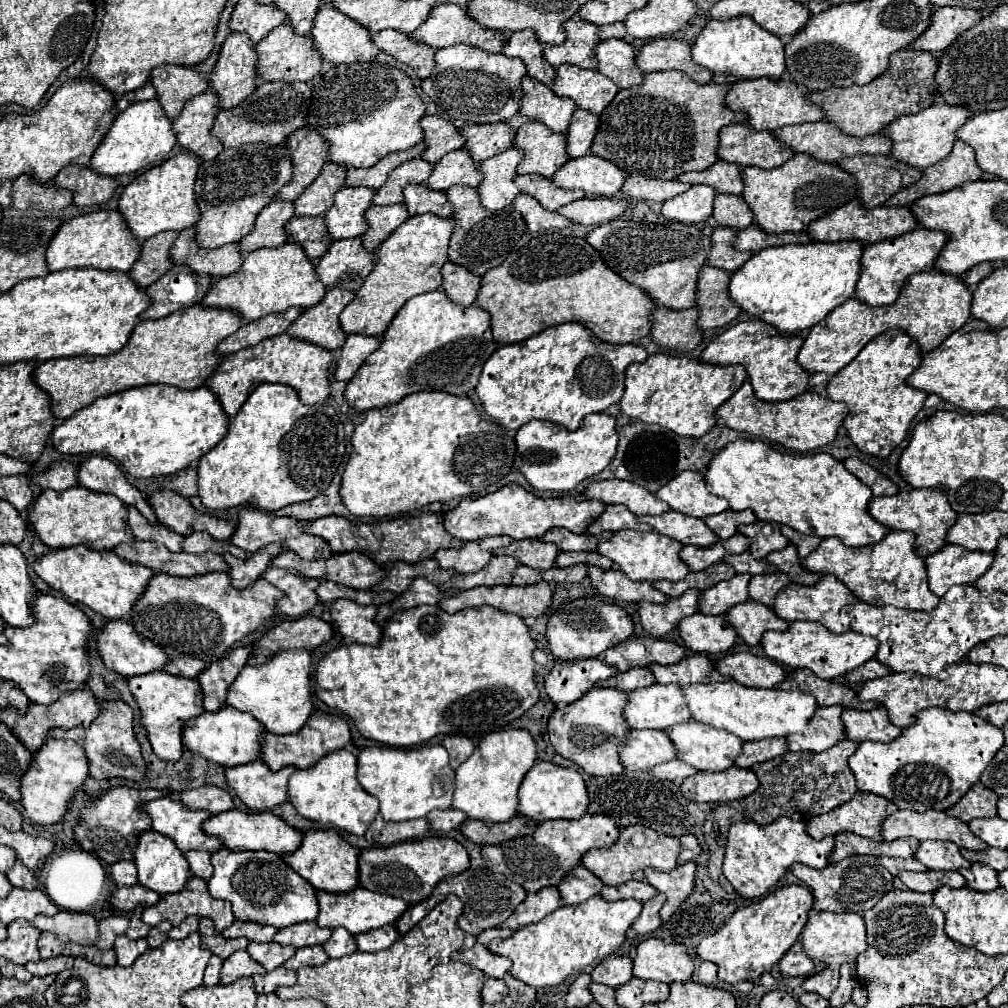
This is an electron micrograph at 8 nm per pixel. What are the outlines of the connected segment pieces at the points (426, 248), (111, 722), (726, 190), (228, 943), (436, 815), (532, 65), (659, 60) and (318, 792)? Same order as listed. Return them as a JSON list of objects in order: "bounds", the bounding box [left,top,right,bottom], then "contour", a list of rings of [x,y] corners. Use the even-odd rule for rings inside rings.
[{"bounds":[340,214,454,336],"contour":[[[434,214],[412,216],[402,228],[398,228],[386,244],[378,250],[378,264],[374,272],[364,280],[356,298],[340,314],[340,324],[346,334],[370,334],[382,336],[398,310],[416,294],[438,290],[442,286],[442,266],[448,260],[448,242],[454,232],[452,218],[440,218]]]},{"bounds":[48,698,144,782],"contour":[[[98,698],[98,706],[100,706],[100,714],[98,718],[92,720],[92,724],[88,728],[72,728],[72,730],[62,730],[62,728],[50,728],[48,736],[50,738],[70,738],[74,742],[78,742],[84,748],[84,754],[88,758],[88,772],[92,778],[102,780],[102,778],[126,778],[126,780],[134,780],[134,782],[142,782],[144,780],[144,760],[140,754],[140,744],[134,738],[134,730],[132,730],[132,708],[122,702],[122,700],[104,700]]]},{"bounds":[678,160,744,194],"contour":[[[718,160],[702,172],[686,172],[678,180],[690,184],[708,184],[722,194],[740,194],[744,190],[742,168],[738,164],[730,164],[724,160]]]},{"bounds":[198,918,248,960],"contour":[[[200,918],[200,928],[198,928],[200,936],[202,936],[202,948],[210,950],[212,954],[220,956],[222,960],[226,960],[228,956],[232,956],[236,950],[244,950],[248,940],[246,938],[234,938],[234,940],[226,940],[222,934],[218,934],[214,930],[214,924],[210,918]]]},{"bounds":[426,808,466,832],"contour":[[[446,808],[446,810],[434,810],[426,816],[430,828],[436,832],[450,832],[460,828],[460,824],[466,820],[466,814],[456,808]]]},{"bounds":[504,30,556,84],"contour":[[[518,30],[510,34],[510,40],[506,42],[504,54],[506,56],[518,56],[528,66],[528,76],[536,78],[544,84],[552,84],[556,78],[556,68],[552,64],[546,64],[546,58],[542,54],[544,46],[538,40],[534,30]]]},{"bounds":[636,38,714,84],"contour":[[[658,38],[646,44],[636,54],[636,64],[642,72],[660,72],[660,70],[682,70],[698,84],[708,84],[714,74],[692,60],[692,44],[684,38]]]},{"bounds":[288,748,378,836],"contour":[[[350,748],[334,750],[308,770],[296,770],[288,780],[288,800],[308,820],[324,828],[340,828],[356,836],[364,836],[374,816],[378,800],[374,800],[356,780],[356,754]]]}]

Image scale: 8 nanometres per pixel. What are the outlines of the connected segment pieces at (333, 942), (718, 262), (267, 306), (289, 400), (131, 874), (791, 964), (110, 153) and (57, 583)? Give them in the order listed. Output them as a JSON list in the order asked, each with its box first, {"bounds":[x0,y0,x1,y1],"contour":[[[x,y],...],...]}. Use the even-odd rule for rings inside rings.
[{"bounds":[322,928,358,958],"contour":[[[334,928],[332,936],[326,940],[326,944],[322,944],[322,948],[330,958],[342,958],[358,950],[354,936],[350,936],[350,932],[344,928]]]},{"bounds":[708,228,752,272],"contour":[[[716,228],[712,234],[712,252],[708,256],[710,266],[736,272],[740,266],[746,264],[746,260],[752,258],[750,252],[740,252],[734,248],[738,230],[734,228]]]},{"bounds":[202,242,328,320],"contour":[[[286,242],[278,248],[260,248],[250,252],[238,272],[226,278],[218,278],[212,284],[202,304],[210,308],[238,310],[246,320],[256,320],[266,314],[284,312],[292,306],[316,306],[324,298],[326,290],[328,288],[318,278],[314,262],[304,254],[304,250],[298,248],[296,242]]]},{"bounds":[198,382,364,510],"contour":[[[332,382],[332,396],[320,404],[306,406],[300,402],[298,392],[286,384],[260,384],[244,402],[240,412],[230,420],[230,428],[226,438],[216,444],[208,454],[200,458],[198,466],[198,492],[202,504],[210,510],[228,510],[234,506],[252,504],[260,510],[280,510],[294,502],[306,502],[322,494],[338,466],[342,464],[350,436],[364,420],[364,414],[354,412],[344,400],[346,382]]]},{"bounds":[110,860,138,886],"contour":[[[130,860],[114,862],[112,868],[110,868],[110,874],[112,874],[112,878],[114,878],[114,882],[118,886],[134,886],[134,884],[138,884],[136,868],[134,868],[134,862],[130,862]]]},{"bounds":[778,942,814,976],"contour":[[[796,942],[790,946],[790,950],[780,958],[778,962],[778,970],[784,974],[784,976],[808,976],[812,970],[814,970],[814,962],[804,954],[802,950],[802,944]]]},{"bounds":[90,98,176,176],"contour":[[[156,98],[138,102],[118,114],[110,132],[94,152],[90,168],[94,168],[94,172],[98,170],[98,174],[108,174],[108,176],[130,174],[162,162],[172,152],[174,146],[176,146],[176,136],[172,130],[172,120],[166,118],[160,102]]]},{"bounds":[32,544,154,620],"contour":[[[86,544],[50,550],[32,564],[32,570],[38,578],[42,578],[58,592],[66,594],[70,600],[92,608],[108,620],[116,620],[130,614],[130,608],[138,600],[138,594],[144,592],[148,580],[154,576],[154,572],[142,564],[126,562],[114,552],[92,550]]]}]

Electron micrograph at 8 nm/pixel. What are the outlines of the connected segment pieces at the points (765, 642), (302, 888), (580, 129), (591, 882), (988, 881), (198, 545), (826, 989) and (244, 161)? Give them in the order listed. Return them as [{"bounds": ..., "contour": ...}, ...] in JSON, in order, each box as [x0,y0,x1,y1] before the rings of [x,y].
[{"bounds":[762,622,878,680],"contour":[[[790,622],[788,630],[784,632],[764,632],[762,636],[762,650],[770,660],[776,660],[780,664],[792,666],[792,668],[808,668],[822,680],[834,680],[866,660],[874,658],[874,652],[878,648],[878,642],[874,638],[862,636],[858,632],[844,632],[844,634],[832,634],[818,622]]]},{"bounds":[208,848,318,928],"contour":[[[222,848],[212,854],[212,866],[214,874],[208,880],[208,892],[214,898],[228,900],[238,920],[286,928],[298,922],[316,920],[318,916],[316,890],[274,852],[234,852]]]},{"bounds":[566,110,598,158],"contour":[[[588,110],[574,112],[570,128],[566,132],[570,158],[586,156],[590,152],[590,146],[592,146],[596,132],[598,132],[598,116],[590,114]]]},{"bounds":[558,866,604,904],"contour":[[[574,866],[558,884],[558,892],[564,904],[580,904],[592,896],[598,896],[602,886],[604,884],[596,876],[592,876],[584,866]]]},{"bounds":[958,862,1000,892],"contour":[[[974,862],[968,870],[960,868],[958,872],[966,878],[966,884],[978,892],[990,892],[990,890],[996,890],[1000,886],[998,872],[992,868],[986,868],[986,864]]]},{"bounds":[182,532,242,558],"contour":[[[192,532],[192,534],[188,534],[184,538],[184,542],[182,542],[182,550],[190,552],[190,554],[202,554],[202,552],[208,552],[208,550],[212,550],[216,554],[226,554],[228,552],[228,554],[232,554],[236,558],[240,558],[240,554],[242,554],[234,544],[214,540],[206,532]]]},{"bounds":[802,968,838,998],"contour":[[[824,968],[812,976],[808,976],[802,984],[804,992],[816,992],[824,998],[830,998],[832,992],[836,990],[838,986],[838,970],[832,970],[832,968]]]},{"bounds":[196,144,292,248],"contour":[[[248,144],[240,148],[226,148],[214,160],[202,162],[196,176],[196,200],[202,218],[196,224],[196,240],[202,248],[220,248],[238,242],[254,230],[258,212],[268,206],[274,196],[292,178],[292,154],[286,144]]]}]

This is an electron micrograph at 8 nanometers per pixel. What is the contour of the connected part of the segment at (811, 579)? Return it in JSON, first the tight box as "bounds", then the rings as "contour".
{"bounds":[764,544,820,586],"contour":[[[788,544],[788,548],[784,548],[784,550],[770,552],[764,560],[768,564],[774,564],[780,572],[788,574],[790,582],[800,584],[800,586],[812,586],[820,578],[820,574],[808,572],[808,570],[802,568],[802,564],[798,560],[798,552],[796,552],[796,548],[792,544]]]}

